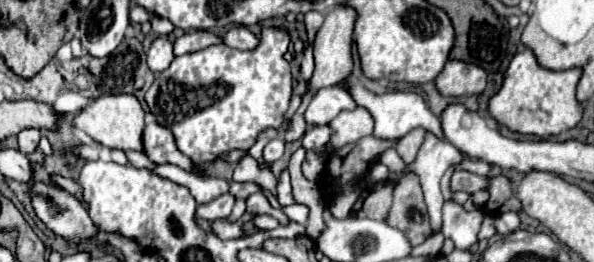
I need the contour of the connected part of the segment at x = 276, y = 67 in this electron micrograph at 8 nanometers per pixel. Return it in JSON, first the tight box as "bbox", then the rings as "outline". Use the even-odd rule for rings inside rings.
{"bbox":[146,29,292,163],"outline":[[[266,29],[256,51],[212,45],[176,57],[148,89],[146,103],[158,123],[172,129],[178,149],[196,163],[214,161],[216,155],[234,149],[248,151],[262,129],[288,129],[284,113],[292,97],[292,75],[288,61],[282,57],[288,43],[284,31]]]}

